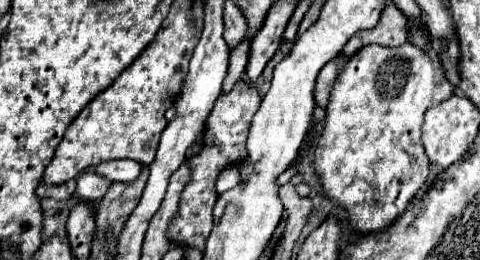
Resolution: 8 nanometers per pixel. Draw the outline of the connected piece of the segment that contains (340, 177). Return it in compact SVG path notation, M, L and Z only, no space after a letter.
M413 43L399 47L365 45L347 61L325 109L325 129L315 151L315 171L321 177L325 195L349 211L353 229L361 233L387 229L423 187L429 175L429 159L421 143L423 115L433 103L449 99L453 91L455 87L447 81L443 67L435 65L429 53Z

